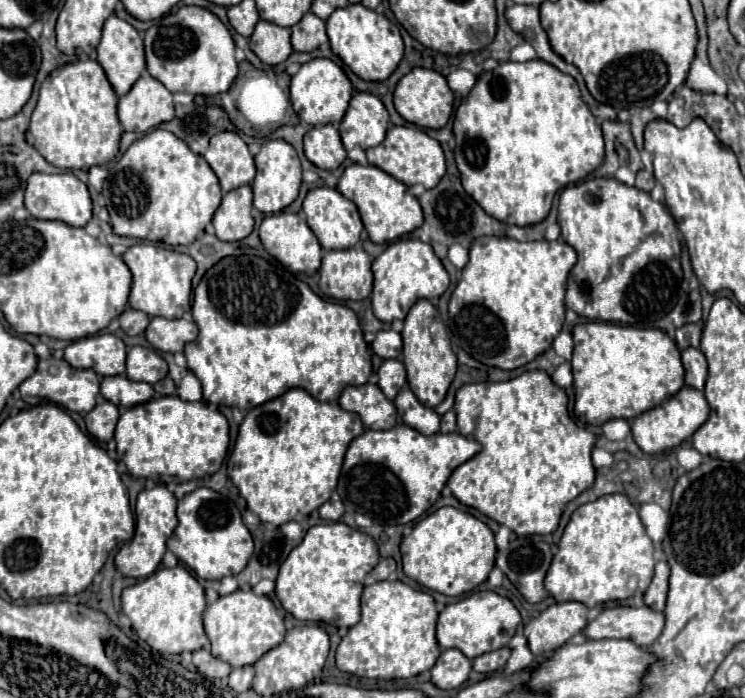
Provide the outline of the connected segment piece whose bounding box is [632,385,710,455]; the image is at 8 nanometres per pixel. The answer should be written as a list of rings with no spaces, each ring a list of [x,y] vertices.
[[[684,385],[666,403],[638,415],[632,421],[632,435],[644,453],[650,453],[650,455],[662,453],[662,451],[668,451],[672,447],[678,447],[686,437],[692,437],[694,431],[708,419],[708,413],[710,413],[710,407],[708,407],[704,393],[694,389],[694,387]]]

